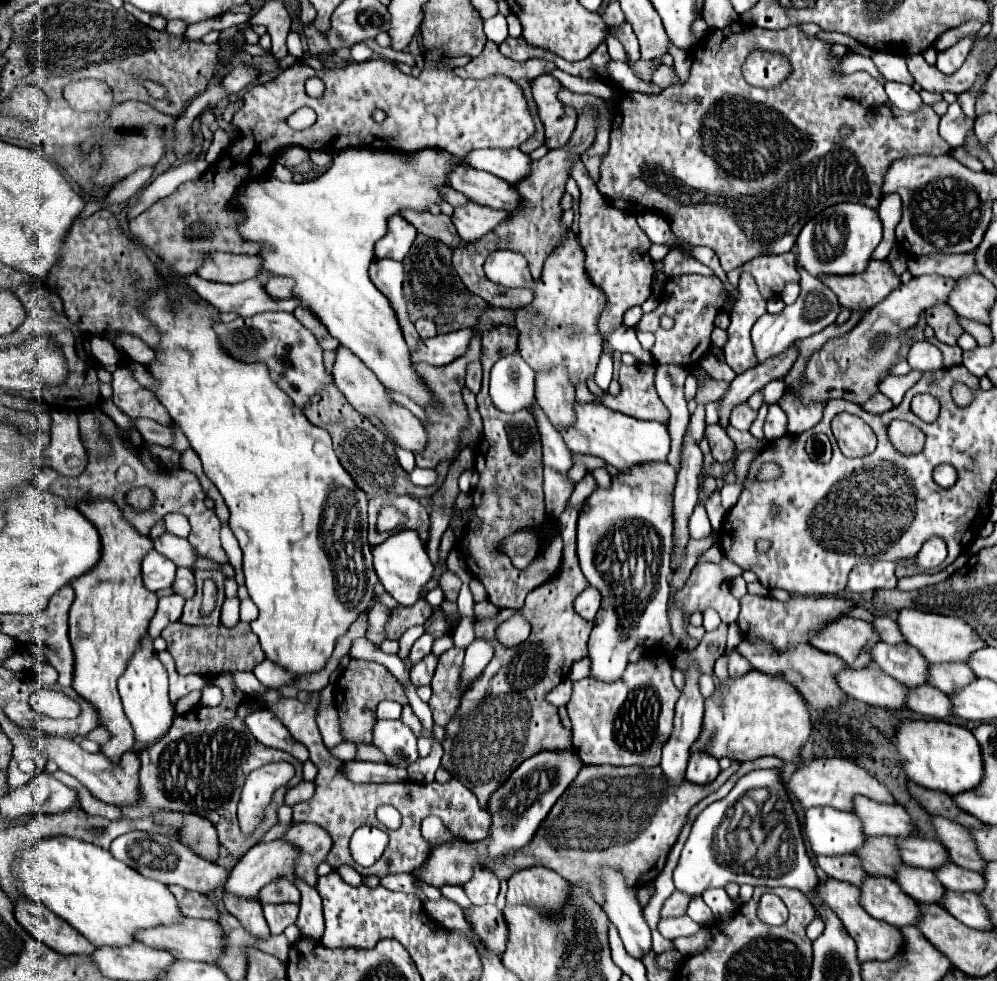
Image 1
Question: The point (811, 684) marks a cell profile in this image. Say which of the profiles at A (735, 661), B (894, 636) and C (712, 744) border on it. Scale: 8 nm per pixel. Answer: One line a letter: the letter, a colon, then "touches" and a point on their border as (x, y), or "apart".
A: touches (743, 657)
B: apart
C: touches (786, 679)

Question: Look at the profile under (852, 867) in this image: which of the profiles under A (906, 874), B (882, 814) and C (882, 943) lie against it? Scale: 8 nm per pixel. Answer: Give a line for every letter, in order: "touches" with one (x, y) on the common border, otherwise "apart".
A: apart
B: apart
C: touches (844, 881)

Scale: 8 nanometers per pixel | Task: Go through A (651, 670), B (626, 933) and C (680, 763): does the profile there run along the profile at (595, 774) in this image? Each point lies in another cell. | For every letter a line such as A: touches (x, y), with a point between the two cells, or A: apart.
A: touches (620, 766)
B: touches (602, 881)
C: touches (668, 778)

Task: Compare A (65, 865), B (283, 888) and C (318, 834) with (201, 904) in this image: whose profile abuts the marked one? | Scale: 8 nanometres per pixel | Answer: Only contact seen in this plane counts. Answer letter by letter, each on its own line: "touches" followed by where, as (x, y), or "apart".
A: touches (176, 901)
B: apart
C: apart

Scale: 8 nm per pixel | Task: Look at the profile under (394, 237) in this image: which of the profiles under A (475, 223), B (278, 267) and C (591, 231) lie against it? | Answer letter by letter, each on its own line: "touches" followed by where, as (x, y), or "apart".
A: apart
B: touches (384, 234)
C: apart

